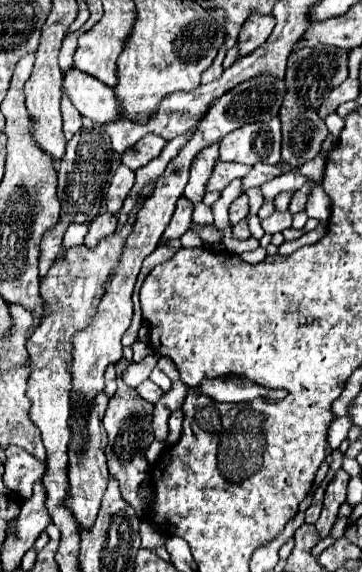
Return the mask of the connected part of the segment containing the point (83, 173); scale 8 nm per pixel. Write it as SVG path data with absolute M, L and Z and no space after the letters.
M80 129L68 143L66 143L66 153L60 159L60 169L58 169L58 199L62 203L62 217L58 221L58 227L52 227L46 231L40 243L40 275L44 277L56 257L62 251L62 239L70 223L90 223L102 207L104 201L104 187L108 183L108 173L110 173L110 163L112 163L114 151L110 151L110 137L98 129Z

